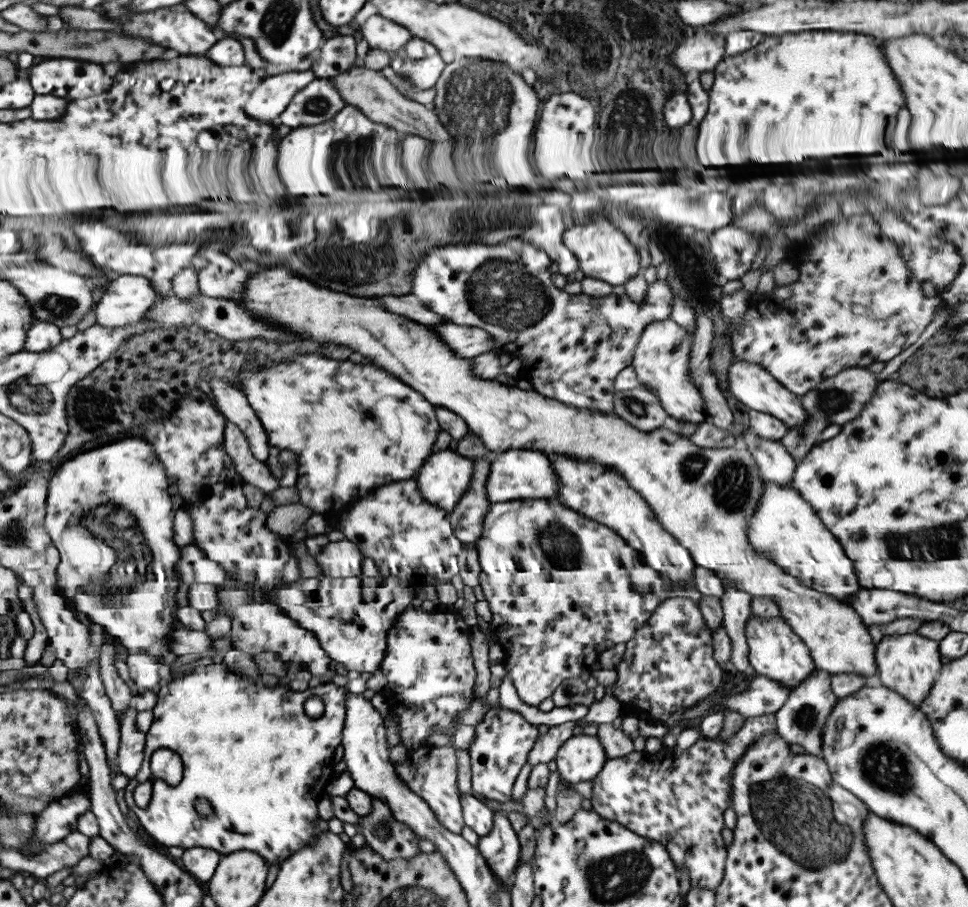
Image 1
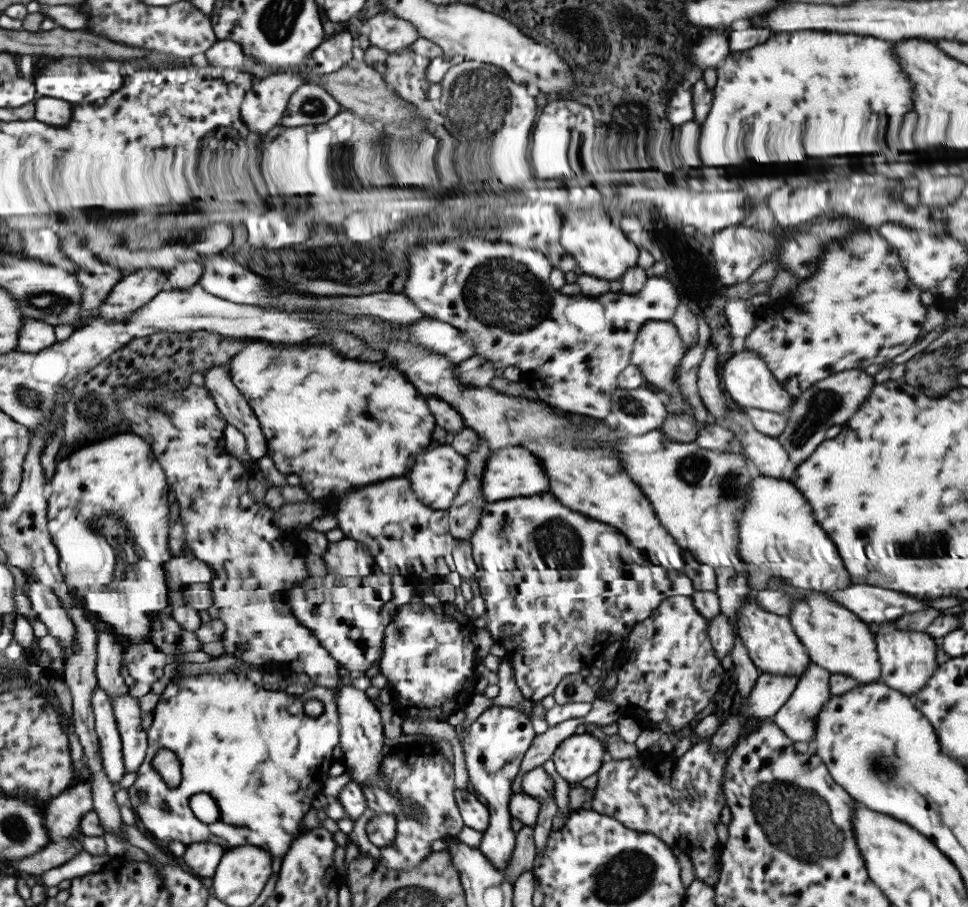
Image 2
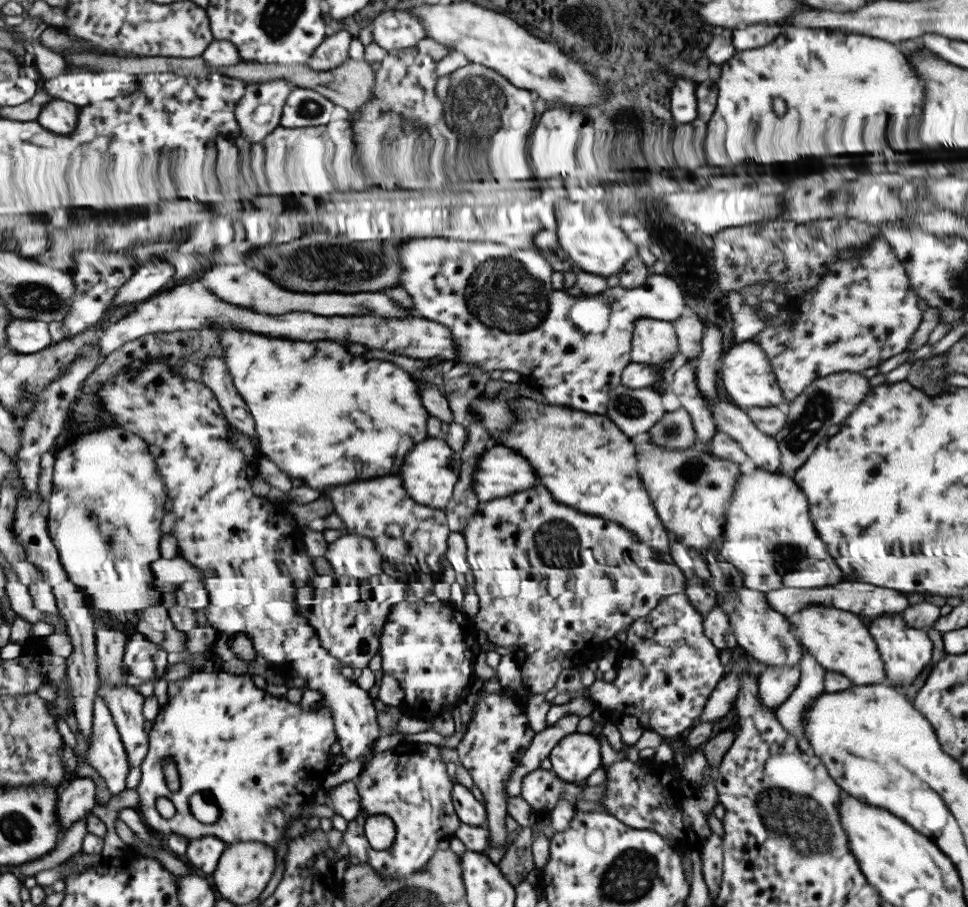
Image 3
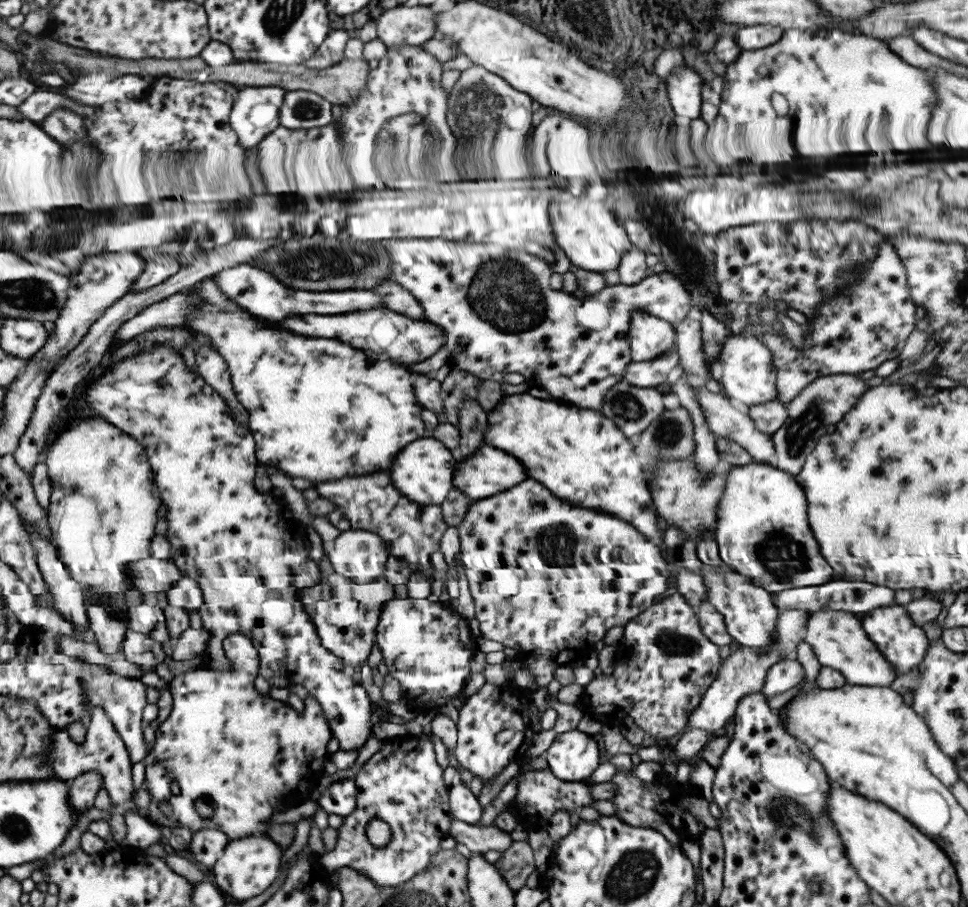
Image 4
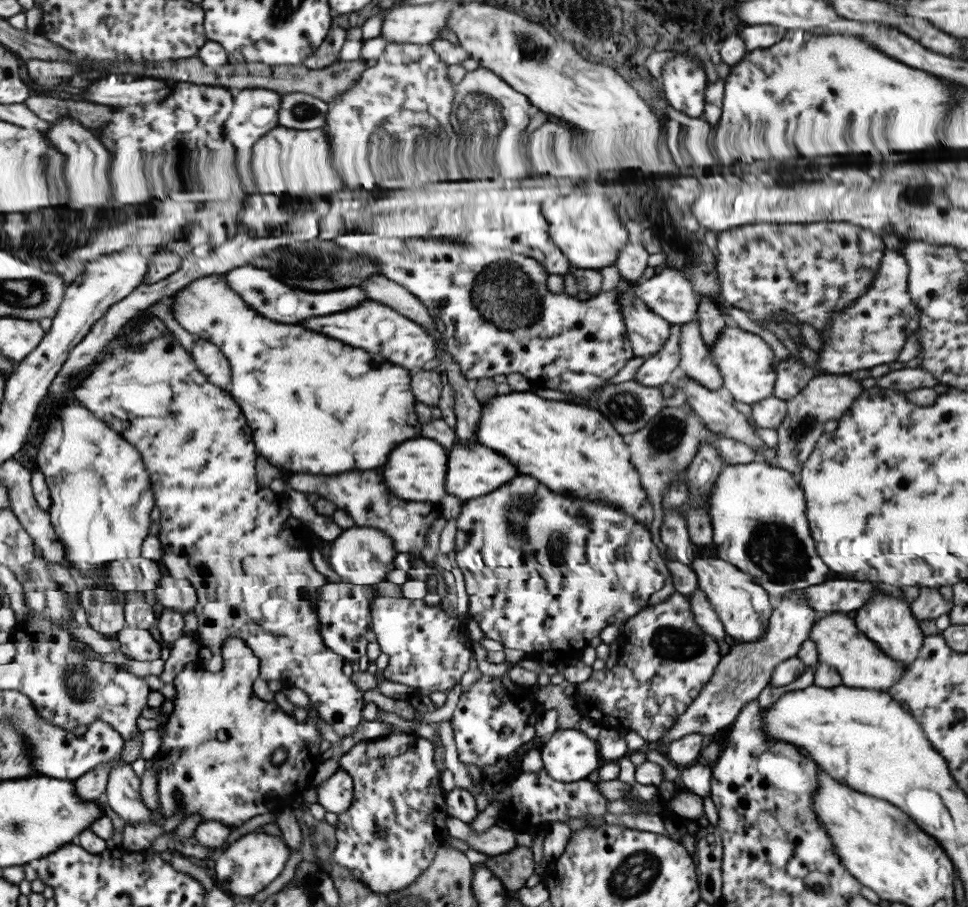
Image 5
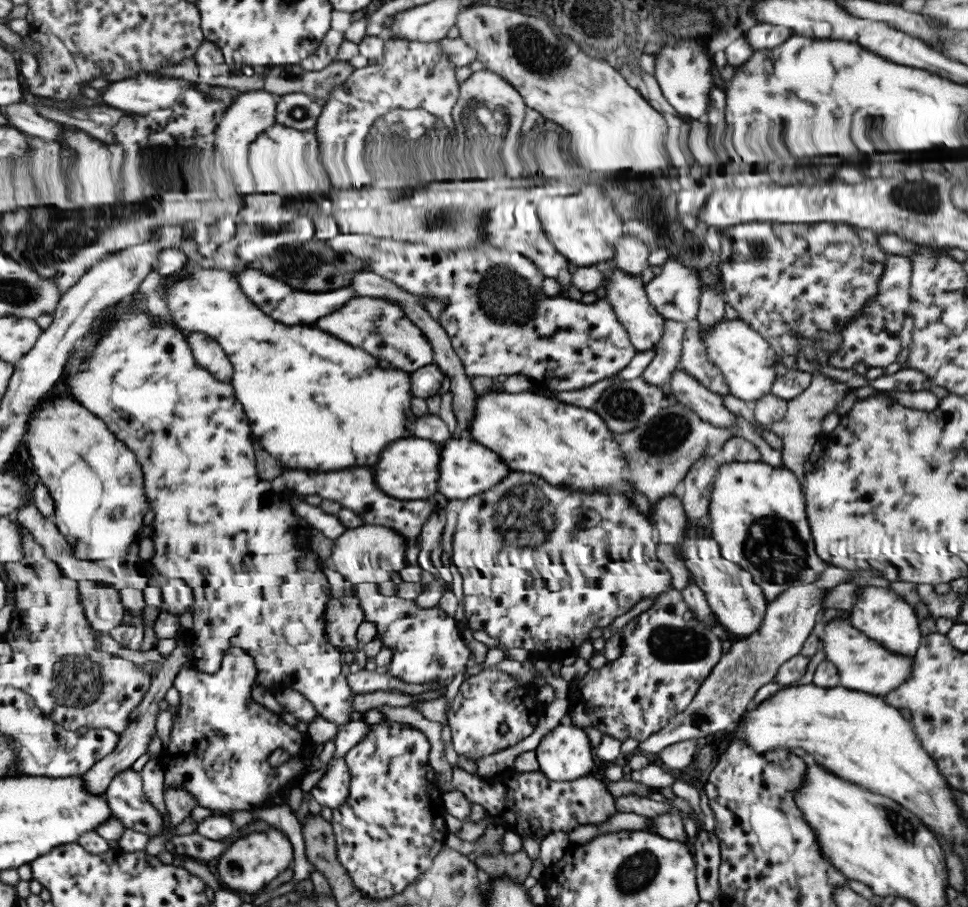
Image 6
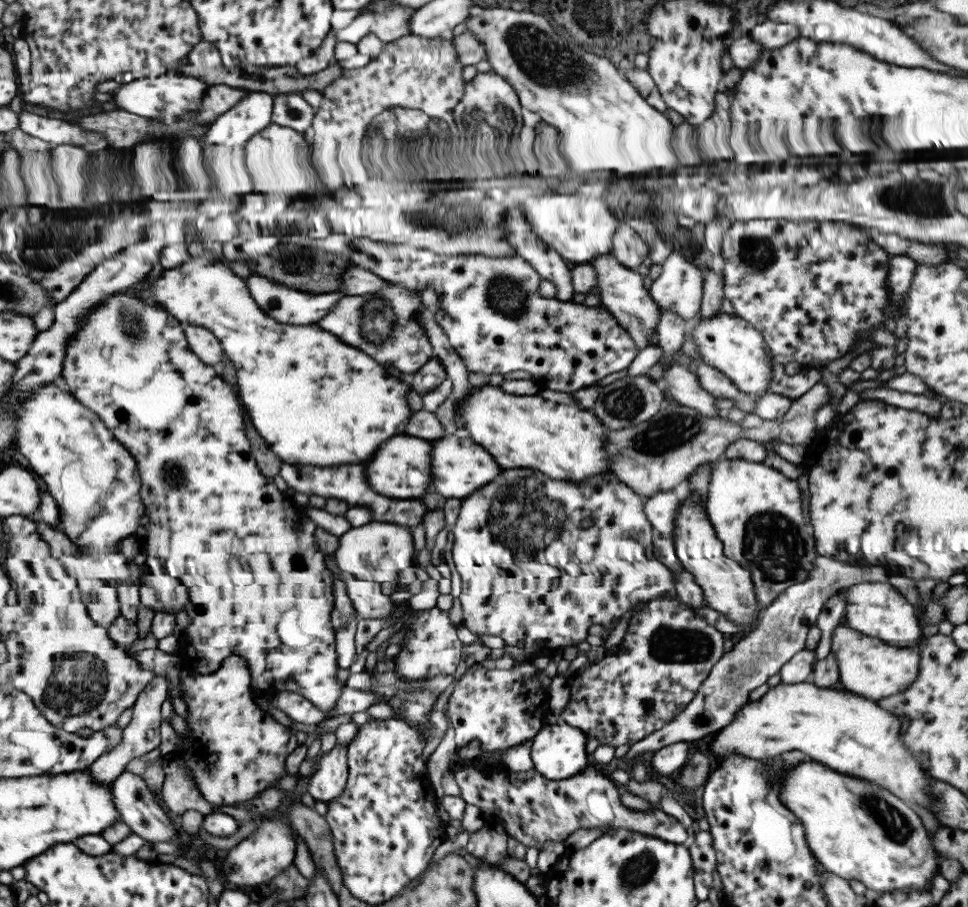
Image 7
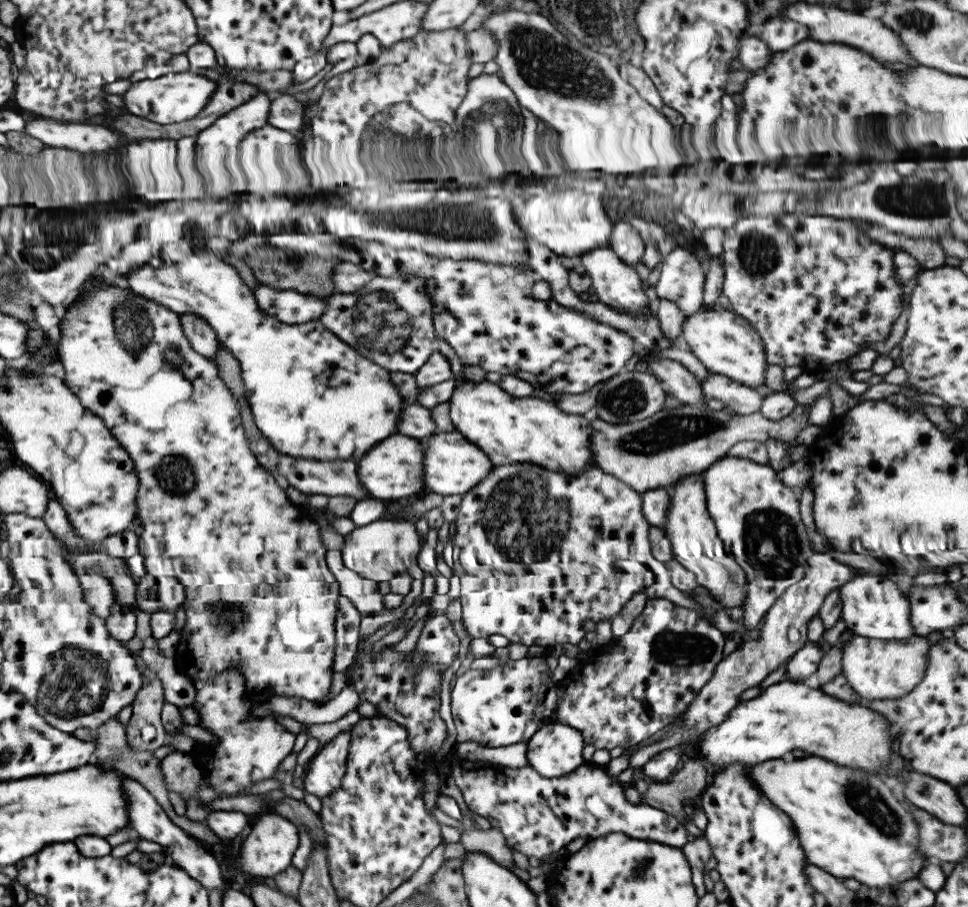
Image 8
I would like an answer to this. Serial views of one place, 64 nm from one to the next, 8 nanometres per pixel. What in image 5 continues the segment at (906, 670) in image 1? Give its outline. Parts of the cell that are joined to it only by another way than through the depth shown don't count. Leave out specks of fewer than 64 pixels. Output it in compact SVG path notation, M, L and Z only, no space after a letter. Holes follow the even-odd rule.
M875 594L869 598L869 602L865 606L854 611L852 618L855 626L869 640L872 640L883 654L893 658L895 662L901 662L905 669L917 658L924 635L906 602L887 594Z

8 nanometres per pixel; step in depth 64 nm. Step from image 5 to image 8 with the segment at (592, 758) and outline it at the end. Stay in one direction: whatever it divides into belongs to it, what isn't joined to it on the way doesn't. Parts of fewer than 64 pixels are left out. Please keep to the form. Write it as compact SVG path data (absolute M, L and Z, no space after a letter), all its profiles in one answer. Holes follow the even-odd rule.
M557 721L539 728L526 743L528 766L543 778L560 778L584 765L581 734Z

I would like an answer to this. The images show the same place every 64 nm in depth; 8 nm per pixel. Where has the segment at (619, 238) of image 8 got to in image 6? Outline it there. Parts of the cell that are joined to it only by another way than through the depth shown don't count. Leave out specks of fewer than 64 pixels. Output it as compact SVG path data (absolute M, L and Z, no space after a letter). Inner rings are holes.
M625 230L623 237L615 246L611 262L613 266L621 270L624 274L635 277L648 267L647 258L647 248L637 238L627 236Z

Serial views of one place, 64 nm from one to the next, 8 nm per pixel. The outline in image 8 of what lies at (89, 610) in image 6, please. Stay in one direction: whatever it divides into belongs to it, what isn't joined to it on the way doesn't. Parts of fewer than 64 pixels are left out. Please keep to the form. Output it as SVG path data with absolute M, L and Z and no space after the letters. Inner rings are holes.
M85 574L79 578L83 590L84 601L91 606L95 616L105 619L111 614L113 604L113 589L108 579L103 576Z

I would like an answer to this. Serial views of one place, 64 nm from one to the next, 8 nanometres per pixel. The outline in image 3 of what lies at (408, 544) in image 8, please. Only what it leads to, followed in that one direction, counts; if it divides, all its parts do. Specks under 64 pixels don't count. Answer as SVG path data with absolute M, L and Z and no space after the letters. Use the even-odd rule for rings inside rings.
M343 532L337 540L327 544L324 557L327 567L338 575L366 579L382 572L383 558L375 550L373 540L365 536Z

